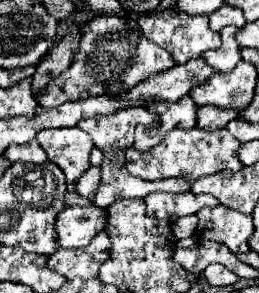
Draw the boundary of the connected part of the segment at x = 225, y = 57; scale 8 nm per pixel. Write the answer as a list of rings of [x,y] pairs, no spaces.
[[[225,26],[221,30],[221,38],[223,38],[223,44],[221,48],[217,50],[209,50],[203,54],[203,60],[209,62],[211,68],[215,68],[217,72],[229,72],[237,66],[237,62],[241,60],[239,56],[239,44],[235,40],[235,34],[239,32],[239,28],[233,28],[233,26]]]

